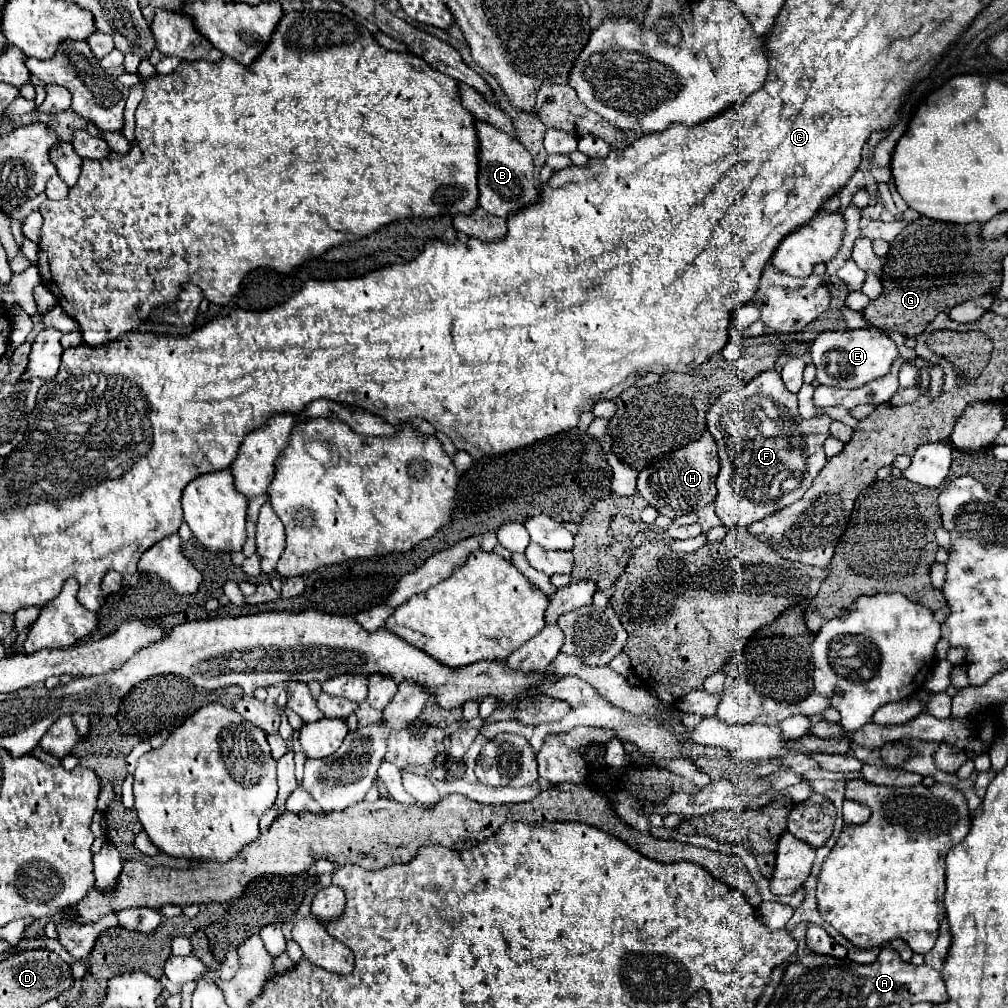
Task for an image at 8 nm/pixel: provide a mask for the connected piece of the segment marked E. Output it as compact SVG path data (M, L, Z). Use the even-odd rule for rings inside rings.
M876 328L866 330L844 330L844 332L822 332L810 348L812 362L816 364L816 380L824 386L838 388L860 388L876 378L882 378L890 372L892 360L896 358L898 348L892 338Z

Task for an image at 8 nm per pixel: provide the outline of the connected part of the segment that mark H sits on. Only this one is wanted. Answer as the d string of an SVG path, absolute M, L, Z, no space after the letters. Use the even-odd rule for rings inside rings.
M704 432L696 442L690 442L686 444L686 448L682 448L680 458L676 458L676 454L670 454L642 468L638 472L638 492L660 514L678 518L682 514L700 510L702 506L710 504L716 498L714 482L716 482L718 470L720 470L720 464L718 464L718 450L716 450L714 438L708 432Z

